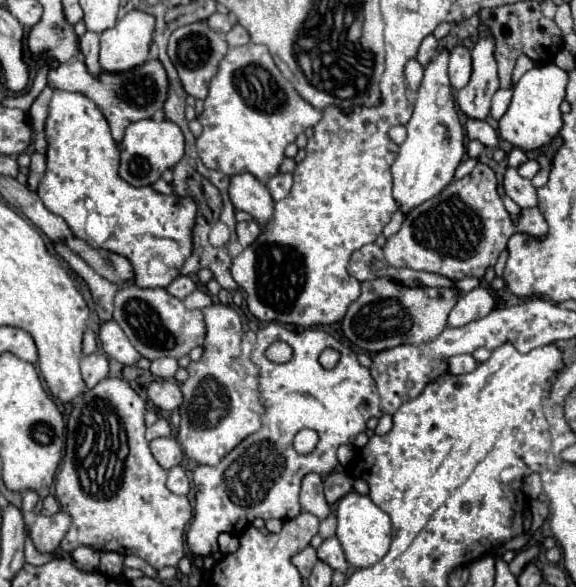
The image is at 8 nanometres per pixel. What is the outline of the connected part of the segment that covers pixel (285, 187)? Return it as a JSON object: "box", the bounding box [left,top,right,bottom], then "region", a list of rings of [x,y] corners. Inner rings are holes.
{"box":[268,174,292,202],"region":[[[276,174],[268,184],[268,190],[272,194],[272,198],[278,202],[282,198],[286,198],[290,194],[290,186],[292,186],[292,174]]]}

